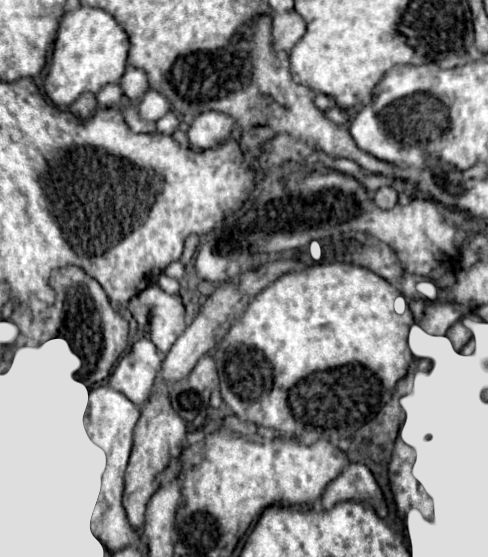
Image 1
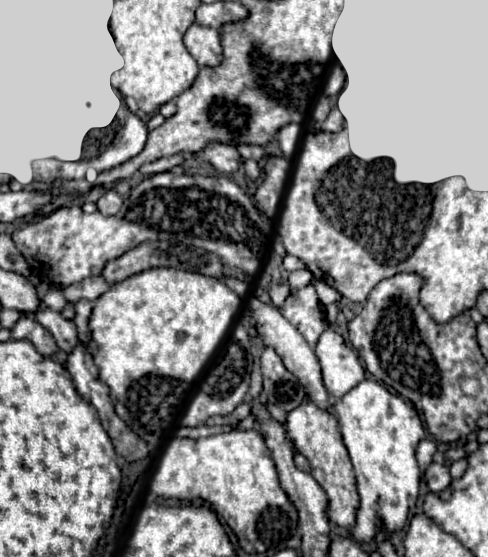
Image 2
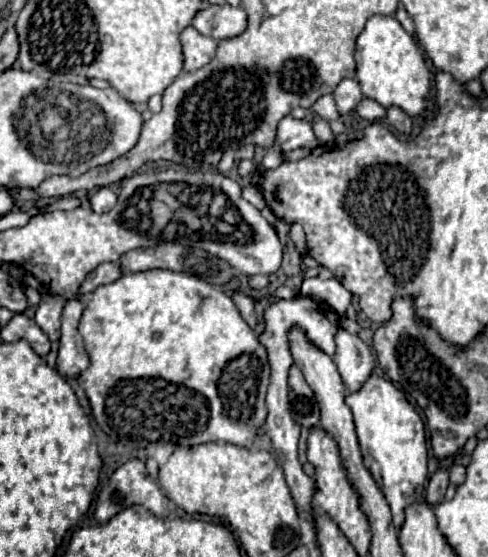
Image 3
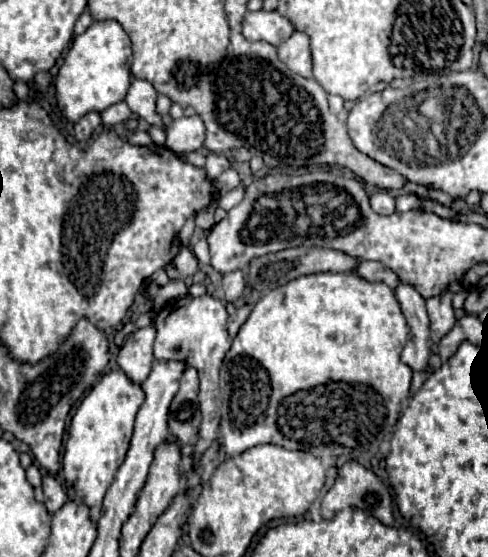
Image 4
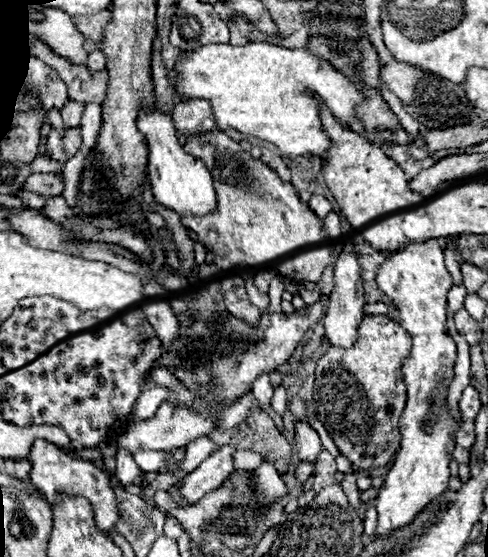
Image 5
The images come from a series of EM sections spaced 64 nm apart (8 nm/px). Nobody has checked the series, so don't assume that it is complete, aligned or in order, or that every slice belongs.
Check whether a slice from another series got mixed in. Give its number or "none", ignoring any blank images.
5

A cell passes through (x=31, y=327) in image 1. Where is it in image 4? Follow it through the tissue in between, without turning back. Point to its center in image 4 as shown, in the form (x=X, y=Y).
(x=32, y=401)

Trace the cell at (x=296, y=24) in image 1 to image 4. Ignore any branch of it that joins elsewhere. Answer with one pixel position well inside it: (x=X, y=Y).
(x=297, y=54)

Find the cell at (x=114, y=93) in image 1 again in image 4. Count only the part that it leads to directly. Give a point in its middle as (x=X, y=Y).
(x=117, y=114)

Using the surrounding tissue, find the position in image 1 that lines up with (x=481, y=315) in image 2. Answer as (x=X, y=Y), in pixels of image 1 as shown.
(x=1, y=313)

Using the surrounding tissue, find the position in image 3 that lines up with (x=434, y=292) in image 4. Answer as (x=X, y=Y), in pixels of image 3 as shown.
(x=53, y=292)

